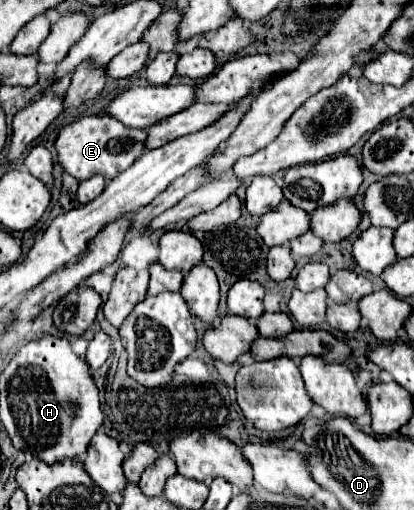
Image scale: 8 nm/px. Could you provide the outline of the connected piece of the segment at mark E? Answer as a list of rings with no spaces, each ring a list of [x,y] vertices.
[[[91,115],[91,117],[81,117],[75,123],[67,125],[57,137],[55,147],[61,167],[75,179],[83,181],[93,175],[103,175],[105,179],[113,179],[117,173],[131,167],[135,159],[139,159],[147,151],[145,141],[147,141],[145,129],[127,127],[111,115]]]

